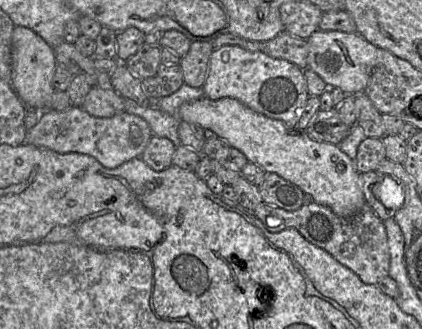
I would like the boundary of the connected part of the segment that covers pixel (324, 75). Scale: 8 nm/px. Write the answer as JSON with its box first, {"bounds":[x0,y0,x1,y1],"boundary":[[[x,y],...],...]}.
{"bounds":[307,30,378,94],"boundary":[[[317,30],[307,38],[307,68],[319,75],[329,86],[338,87],[346,94],[358,94],[366,88],[372,70],[377,64],[378,47],[358,32]]]}

